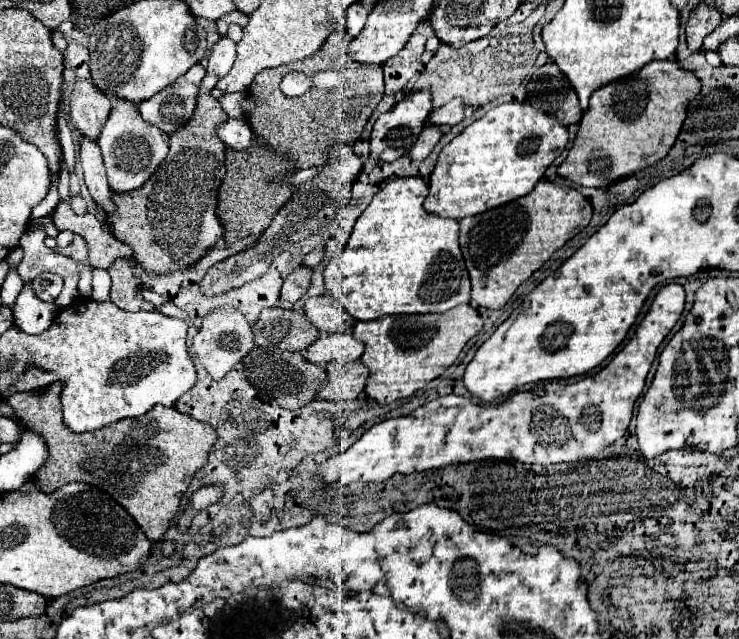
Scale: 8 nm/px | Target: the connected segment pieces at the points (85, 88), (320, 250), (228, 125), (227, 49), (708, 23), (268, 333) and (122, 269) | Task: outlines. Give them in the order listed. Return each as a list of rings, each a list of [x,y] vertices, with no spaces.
[[[78,79],[74,83],[70,95],[70,119],[82,135],[96,141],[110,109],[110,99],[100,89],[96,89],[90,79]]]
[[[318,245],[316,249],[312,249],[312,251],[304,257],[304,261],[302,261],[302,263],[304,263],[306,267],[314,269],[314,267],[322,261],[322,257],[324,257],[324,245]]]
[[[226,119],[218,127],[218,137],[230,149],[248,151],[248,153],[252,149],[252,131],[244,119]]]
[[[222,37],[210,51],[206,77],[200,83],[200,93],[210,93],[214,89],[214,85],[218,83],[218,79],[222,79],[230,71],[234,59],[236,59],[234,41],[228,37]]]
[[[700,1],[698,7],[690,13],[688,25],[686,25],[686,41],[690,51],[700,51],[702,41],[708,33],[712,33],[722,21],[722,11],[718,11],[716,5]]]
[[[270,307],[260,313],[254,325],[254,343],[258,347],[278,347],[280,351],[304,351],[318,339],[318,329],[302,311]]]
[[[124,259],[114,261],[108,267],[108,273],[112,277],[112,293],[110,293],[112,303],[116,303],[124,311],[142,311],[142,309],[156,311],[156,307],[140,295],[140,283],[132,283],[136,281],[136,277],[132,275],[128,261]]]

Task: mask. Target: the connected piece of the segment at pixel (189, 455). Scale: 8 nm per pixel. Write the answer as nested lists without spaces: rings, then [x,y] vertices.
[[[52,383],[46,387],[48,391],[44,395],[34,395],[30,391],[24,391],[24,393],[14,393],[6,399],[14,407],[16,417],[24,419],[24,427],[28,427],[30,431],[38,431],[44,437],[44,441],[48,443],[48,463],[44,463],[44,467],[40,467],[40,471],[36,471],[36,475],[34,475],[36,487],[42,493],[54,493],[62,485],[72,483],[72,481],[84,481],[84,483],[96,485],[96,487],[104,489],[106,493],[110,493],[134,517],[134,521],[140,525],[140,529],[146,533],[146,537],[150,541],[160,541],[164,537],[164,533],[168,531],[170,521],[176,515],[180,499],[182,499],[184,491],[188,489],[192,477],[196,475],[198,469],[202,469],[206,465],[208,451],[218,441],[216,431],[208,423],[202,423],[188,415],[178,413],[174,407],[156,405],[152,411],[148,411],[142,417],[120,419],[100,431],[80,435],[80,433],[68,431],[68,427],[62,421],[60,387],[62,387],[62,383]]]

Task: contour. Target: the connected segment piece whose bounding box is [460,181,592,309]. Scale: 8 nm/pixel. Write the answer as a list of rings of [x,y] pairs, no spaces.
[[[538,181],[528,195],[516,201],[460,219],[460,247],[472,279],[472,301],[486,309],[504,307],[514,291],[538,271],[554,251],[578,235],[590,219],[590,201],[574,187],[552,181]]]

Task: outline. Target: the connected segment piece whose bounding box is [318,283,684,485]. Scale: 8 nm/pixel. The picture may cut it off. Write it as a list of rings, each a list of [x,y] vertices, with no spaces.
[[[678,283],[664,285],[644,319],[640,321],[634,337],[614,355],[614,359],[600,369],[592,377],[584,377],[578,383],[546,383],[536,387],[534,391],[524,391],[524,393],[514,393],[506,401],[498,405],[478,405],[470,401],[468,397],[458,397],[458,395],[448,395],[434,399],[426,403],[424,407],[416,409],[412,415],[406,417],[396,417],[396,419],[386,419],[382,423],[376,423],[370,427],[352,447],[346,451],[330,457],[326,463],[320,465],[318,473],[324,477],[326,483],[332,485],[350,485],[354,481],[386,481],[396,473],[408,475],[416,471],[428,471],[428,469],[440,469],[452,463],[466,463],[466,461],[478,461],[478,459],[514,459],[520,463],[540,463],[540,465],[550,465],[550,463],[566,463],[566,461],[580,461],[584,457],[594,457],[598,451],[604,447],[612,445],[616,439],[620,439],[630,421],[632,421],[632,411],[634,403],[640,397],[644,385],[646,385],[646,375],[650,371],[650,365],[656,357],[656,351],[660,343],[666,339],[666,335],[672,331],[676,321],[680,319],[684,311],[684,289]]]

